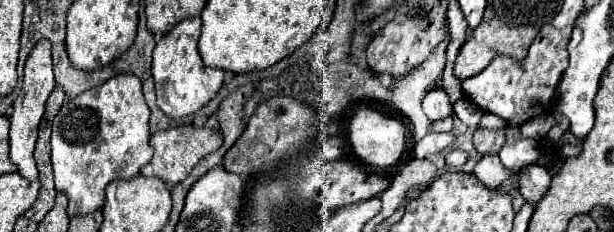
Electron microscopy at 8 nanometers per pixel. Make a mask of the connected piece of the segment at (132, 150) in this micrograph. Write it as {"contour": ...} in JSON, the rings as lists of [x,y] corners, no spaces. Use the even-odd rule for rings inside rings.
{"contour":[[[118,74],[60,108],[52,122],[52,166],[56,190],[68,196],[68,216],[100,210],[104,188],[112,180],[130,180],[152,160],[148,118],[150,110],[134,74]]]}

